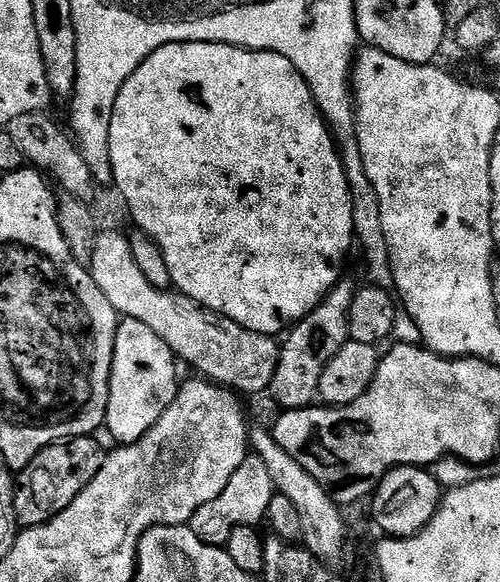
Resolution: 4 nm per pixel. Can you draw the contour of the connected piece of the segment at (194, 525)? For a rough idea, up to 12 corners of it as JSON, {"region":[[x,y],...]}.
{"region":[[255,454],[188,527],[223,546],[235,526],[257,526],[275,494]]}

